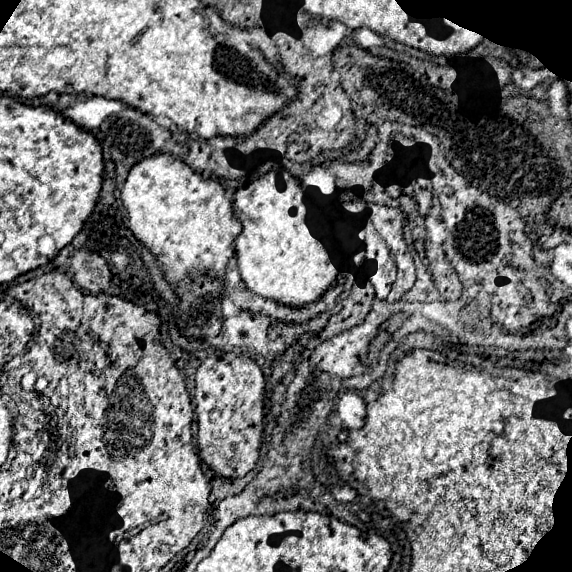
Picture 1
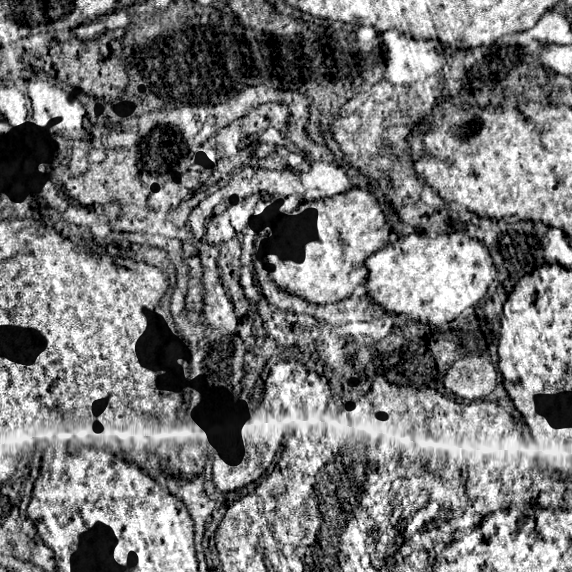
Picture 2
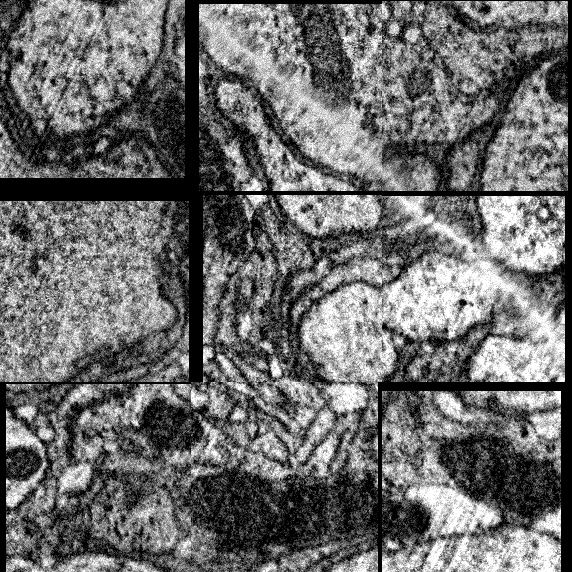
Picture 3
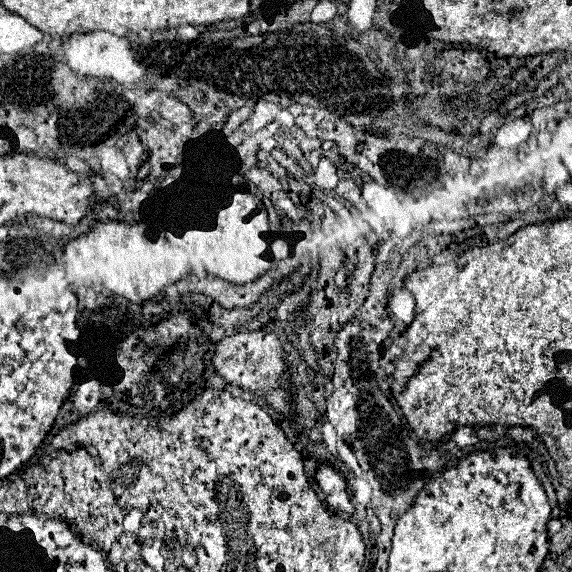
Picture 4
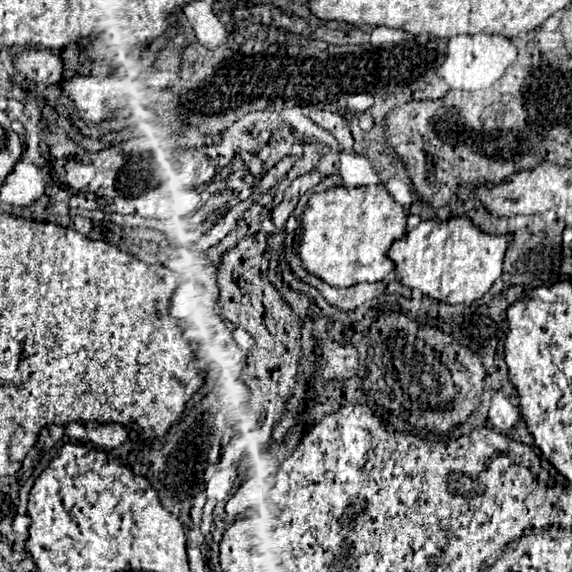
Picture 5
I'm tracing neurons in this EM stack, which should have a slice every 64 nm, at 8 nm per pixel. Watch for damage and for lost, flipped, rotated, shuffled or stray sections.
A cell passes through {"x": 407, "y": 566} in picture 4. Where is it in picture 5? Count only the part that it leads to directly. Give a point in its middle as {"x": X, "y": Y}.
{"x": 106, "y": 548}

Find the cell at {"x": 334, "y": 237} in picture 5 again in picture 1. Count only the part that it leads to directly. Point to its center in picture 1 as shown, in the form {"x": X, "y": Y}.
{"x": 281, "y": 254}

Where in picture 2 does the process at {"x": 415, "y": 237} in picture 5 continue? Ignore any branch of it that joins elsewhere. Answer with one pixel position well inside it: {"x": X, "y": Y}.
{"x": 431, "y": 280}

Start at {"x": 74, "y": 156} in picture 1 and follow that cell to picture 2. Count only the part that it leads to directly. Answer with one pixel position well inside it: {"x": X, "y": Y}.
{"x": 571, "y": 343}

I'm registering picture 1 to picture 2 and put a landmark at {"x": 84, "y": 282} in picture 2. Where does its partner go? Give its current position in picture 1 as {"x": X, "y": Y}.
{"x": 463, "y": 395}

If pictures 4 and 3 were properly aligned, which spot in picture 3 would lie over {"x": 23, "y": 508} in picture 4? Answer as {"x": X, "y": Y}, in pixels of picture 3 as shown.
{"x": 523, "y": 29}

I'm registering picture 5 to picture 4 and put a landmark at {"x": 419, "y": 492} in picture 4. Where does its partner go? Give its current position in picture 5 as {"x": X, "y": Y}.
{"x": 160, "y": 489}

